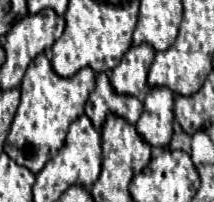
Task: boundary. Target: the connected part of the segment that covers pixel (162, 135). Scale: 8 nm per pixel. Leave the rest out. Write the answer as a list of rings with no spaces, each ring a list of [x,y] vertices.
[[[163,86],[149,88],[145,104],[143,104],[143,114],[139,122],[135,124],[135,128],[149,146],[159,146],[159,148],[169,146],[169,140],[173,134],[173,92],[169,88],[163,88]]]

